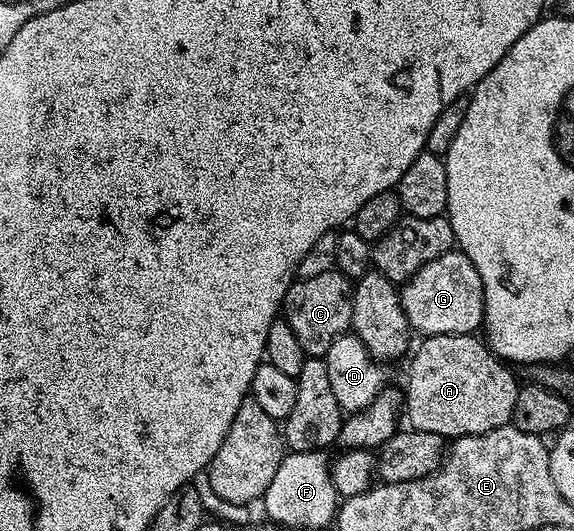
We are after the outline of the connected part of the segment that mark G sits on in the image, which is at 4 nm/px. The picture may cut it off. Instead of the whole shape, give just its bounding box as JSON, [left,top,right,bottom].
[400,250,484,336]

